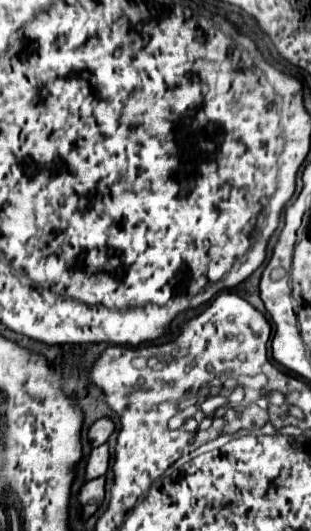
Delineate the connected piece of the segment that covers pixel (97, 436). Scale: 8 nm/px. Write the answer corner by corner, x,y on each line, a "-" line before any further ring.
99,419
99,421
95,421
95,423
89,427
87,437
89,437
89,441
91,441
93,447
99,447
99,445
103,445
103,443
109,439
111,433
113,433
113,423
111,423
111,419

